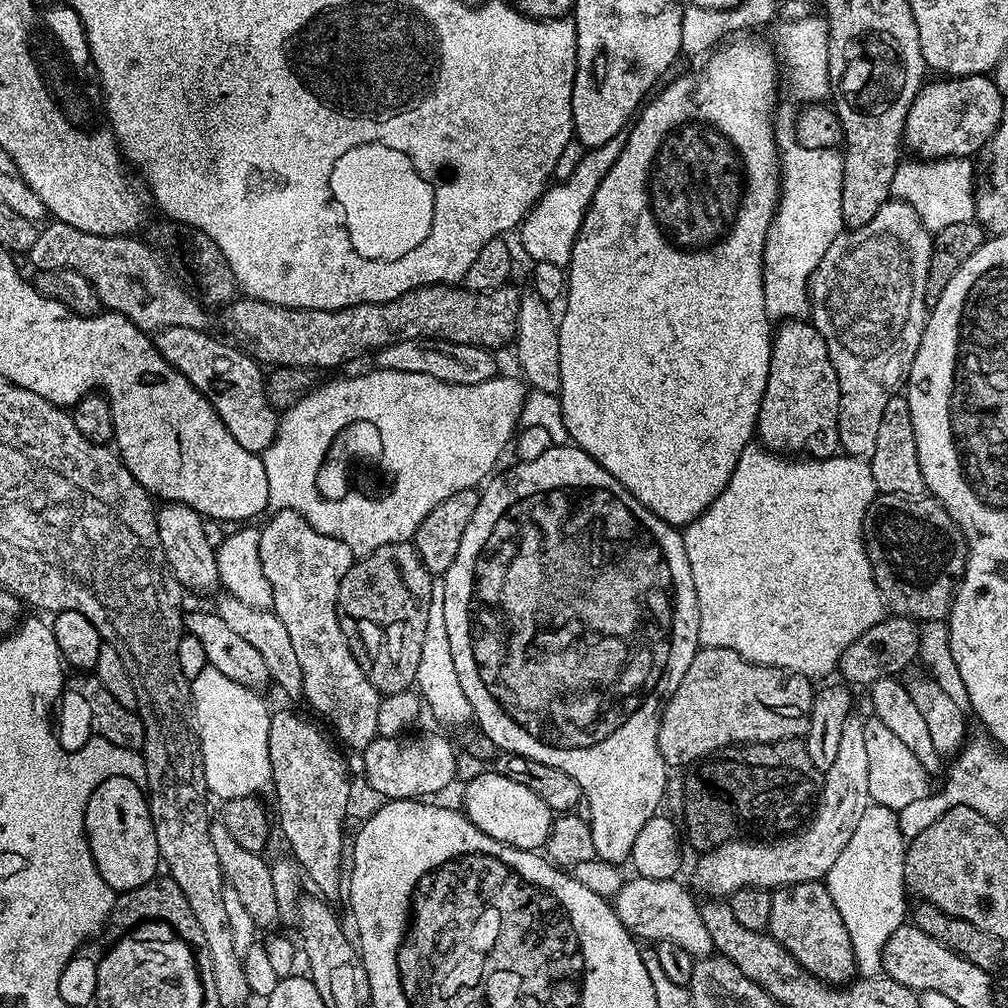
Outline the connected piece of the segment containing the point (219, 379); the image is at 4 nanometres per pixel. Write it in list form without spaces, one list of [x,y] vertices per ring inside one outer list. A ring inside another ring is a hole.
[[[170,326],[155,333],[154,343],[158,354],[162,354],[174,370],[181,372],[208,399],[226,430],[234,434],[238,446],[242,446],[242,450],[263,454],[270,442],[274,442],[278,423],[278,413],[266,398],[265,369],[235,343],[227,344],[208,334],[198,328]]]

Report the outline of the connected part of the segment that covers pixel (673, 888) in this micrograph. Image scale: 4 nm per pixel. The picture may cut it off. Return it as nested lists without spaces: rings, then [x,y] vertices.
[[[639,875],[633,879],[625,879],[614,897],[616,917],[627,932],[641,941],[648,940],[644,942],[678,942],[678,946],[682,946],[682,950],[690,950],[694,958],[703,958],[713,953],[712,939],[710,934],[706,934],[700,904],[695,900],[697,897],[691,891],[688,893],[679,884],[679,879],[659,880]]]

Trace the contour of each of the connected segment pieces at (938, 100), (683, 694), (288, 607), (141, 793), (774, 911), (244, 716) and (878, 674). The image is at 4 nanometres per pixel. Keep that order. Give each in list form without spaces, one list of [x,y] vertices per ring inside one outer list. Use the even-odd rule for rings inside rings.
[[[991,75],[957,76],[955,78],[936,78],[936,81],[925,83],[920,93],[910,106],[910,114],[906,114],[904,127],[904,144],[909,153],[925,160],[943,160],[945,158],[972,158],[975,152],[985,147],[1002,118],[1002,106],[1006,103],[1001,96],[1000,88]]]
[[[706,648],[694,654],[694,662],[682,674],[678,690],[664,703],[664,713],[658,726],[658,750],[669,769],[683,764],[695,765],[722,748],[742,744],[772,744],[775,740],[794,740],[807,737],[814,695],[813,681],[796,672],[771,668],[765,664],[752,664],[729,648]]]
[[[287,508],[281,512],[275,511],[272,517],[269,518],[268,525],[263,525],[263,527],[260,528],[258,558],[262,558],[262,572],[266,574],[266,580],[270,582],[270,586],[272,587],[271,611],[275,612],[276,617],[282,622],[282,626],[286,626],[287,632],[290,633],[290,642],[294,645],[294,654],[298,658],[298,664],[302,666],[302,678],[304,679],[303,699],[308,699],[309,706],[312,707],[318,715],[325,716],[325,718],[328,719],[329,726],[336,731],[337,737],[335,736],[335,739],[339,741],[341,745],[349,744],[350,747],[356,748],[356,750],[364,749],[364,747],[372,740],[375,740],[378,735],[378,706],[382,699],[382,693],[370,682],[365,665],[354,658],[349,637],[348,640],[344,637],[344,632],[346,632],[345,625],[341,624],[340,616],[336,612],[336,599],[340,593],[342,578],[346,578],[346,570],[350,570],[350,566],[354,563],[350,546],[346,546],[338,538],[327,536],[318,530],[314,530],[314,526],[310,526],[310,522],[306,522],[306,518],[302,518],[302,514],[298,514],[294,510]]]
[[[111,776],[96,787],[94,794],[90,794],[86,802],[84,833],[88,836],[90,854],[94,858],[94,866],[98,866],[98,874],[102,874],[106,886],[110,886],[117,894],[129,892],[138,886],[145,886],[146,882],[155,879],[161,871],[158,838],[154,834],[154,822],[148,809],[148,797],[145,789],[135,780],[125,776]]]
[[[811,880],[775,889],[767,931],[810,975],[825,984],[843,986],[857,975],[854,946],[850,946],[846,922],[830,898],[827,883]]]
[[[211,666],[202,670],[190,682],[192,699],[190,712],[194,717],[194,731],[200,741],[200,757],[204,763],[204,777],[209,793],[216,796],[220,802],[232,799],[255,797],[272,783],[270,770],[270,718],[272,712],[264,705],[264,700],[259,691],[247,688],[230,678],[226,674],[218,674]]]
[[[885,615],[884,619],[870,626],[870,630],[862,634],[862,638],[854,638],[854,642],[850,642],[850,646],[842,650],[842,658],[838,665],[839,679],[849,685],[871,686],[880,680],[899,677],[899,672],[904,672],[912,663],[917,663],[919,632],[917,621],[911,620],[909,616]]]

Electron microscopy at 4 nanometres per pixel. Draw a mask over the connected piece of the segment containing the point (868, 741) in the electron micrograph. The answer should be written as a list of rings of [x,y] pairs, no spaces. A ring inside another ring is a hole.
[[[875,716],[869,717],[864,724],[866,758],[869,759],[867,782],[868,797],[878,805],[886,806],[892,811],[899,811],[911,803],[931,795],[930,774],[904,742],[899,741],[890,728]]]

